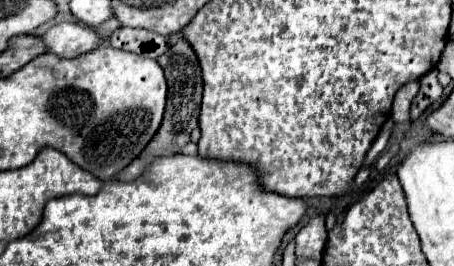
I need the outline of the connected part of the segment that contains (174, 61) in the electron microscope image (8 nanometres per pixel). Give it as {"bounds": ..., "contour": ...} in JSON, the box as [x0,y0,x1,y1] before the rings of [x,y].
{"bounds":[115,39,203,181],"contour":[[[179,39],[165,55],[161,55],[157,59],[157,63],[163,67],[165,79],[167,79],[167,85],[169,85],[163,123],[161,123],[159,131],[155,133],[155,137],[149,141],[147,149],[143,149],[143,153],[135,161],[131,161],[131,165],[127,165],[127,169],[123,169],[123,171],[119,171],[115,175],[117,181],[133,181],[133,179],[141,177],[147,171],[147,167],[157,157],[167,157],[167,155],[179,153],[181,147],[185,147],[191,141],[191,131],[199,125],[199,107],[201,107],[203,79],[201,79],[201,69],[199,69],[197,55],[191,49],[191,45],[185,39]]]}

